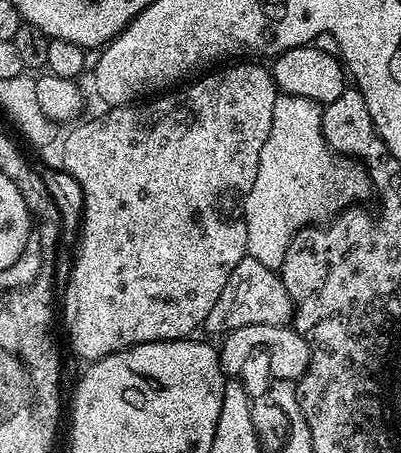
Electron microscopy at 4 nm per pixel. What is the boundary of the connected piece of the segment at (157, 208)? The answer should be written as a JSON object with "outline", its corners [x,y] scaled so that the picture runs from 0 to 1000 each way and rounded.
{"outline":[[[581,137],[531,157],[511,163],[524,168],[511,168],[504,177],[484,174],[479,179],[484,185],[474,194],[444,192],[419,208],[401,208],[359,225],[272,238],[254,256],[242,256],[214,274],[195,272],[182,278],[195,283],[175,280],[170,285],[175,291],[165,296],[162,311],[152,318],[150,369],[175,380],[187,402],[197,402],[207,428],[202,510],[182,567],[182,592],[172,598],[172,620],[157,631],[162,733],[182,757],[185,781],[204,786],[212,799],[254,795],[259,786],[367,755],[456,751],[479,744],[489,735],[481,731],[509,717],[516,693],[526,693],[526,675],[536,675],[556,629],[566,625],[566,614],[576,614],[576,596],[586,596],[586,587],[596,587],[596,578],[616,563],[616,499],[606,483],[606,435],[626,419],[636,384],[646,384],[646,340],[656,340],[656,313],[666,313],[666,296],[676,296],[676,249],[686,245],[686,216],[696,205],[678,157],[663,143],[658,150],[651,137]]]}

